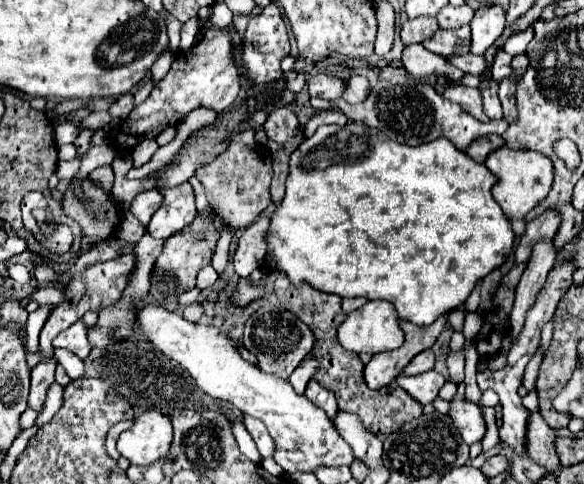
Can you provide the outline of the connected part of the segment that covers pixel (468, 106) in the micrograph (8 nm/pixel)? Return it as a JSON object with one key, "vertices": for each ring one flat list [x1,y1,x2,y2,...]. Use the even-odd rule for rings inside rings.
{"vertices":[[448,86,444,90,444,98,460,104,468,114,472,114,480,122,488,122,490,118,484,114,482,106,482,94,478,88,466,88,466,86]]}

